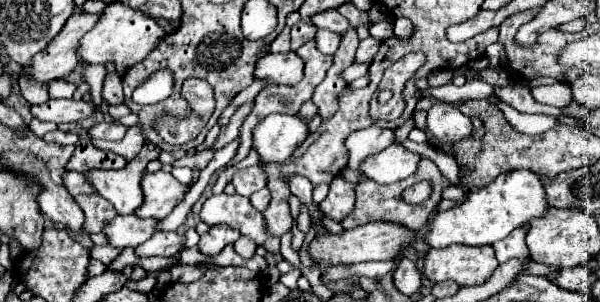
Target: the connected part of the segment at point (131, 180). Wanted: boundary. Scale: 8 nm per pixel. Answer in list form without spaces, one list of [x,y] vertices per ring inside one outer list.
[[[145,144],[139,156],[121,170],[87,170],[85,178],[99,196],[109,200],[119,214],[133,214],[143,202],[142,172],[148,162],[157,159],[159,146]]]

